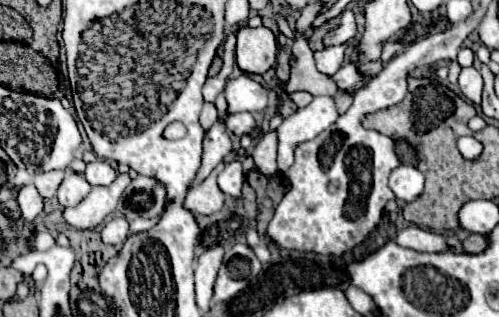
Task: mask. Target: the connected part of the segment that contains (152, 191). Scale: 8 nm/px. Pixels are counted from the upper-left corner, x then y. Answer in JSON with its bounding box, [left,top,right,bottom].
[117,176,167,218]

